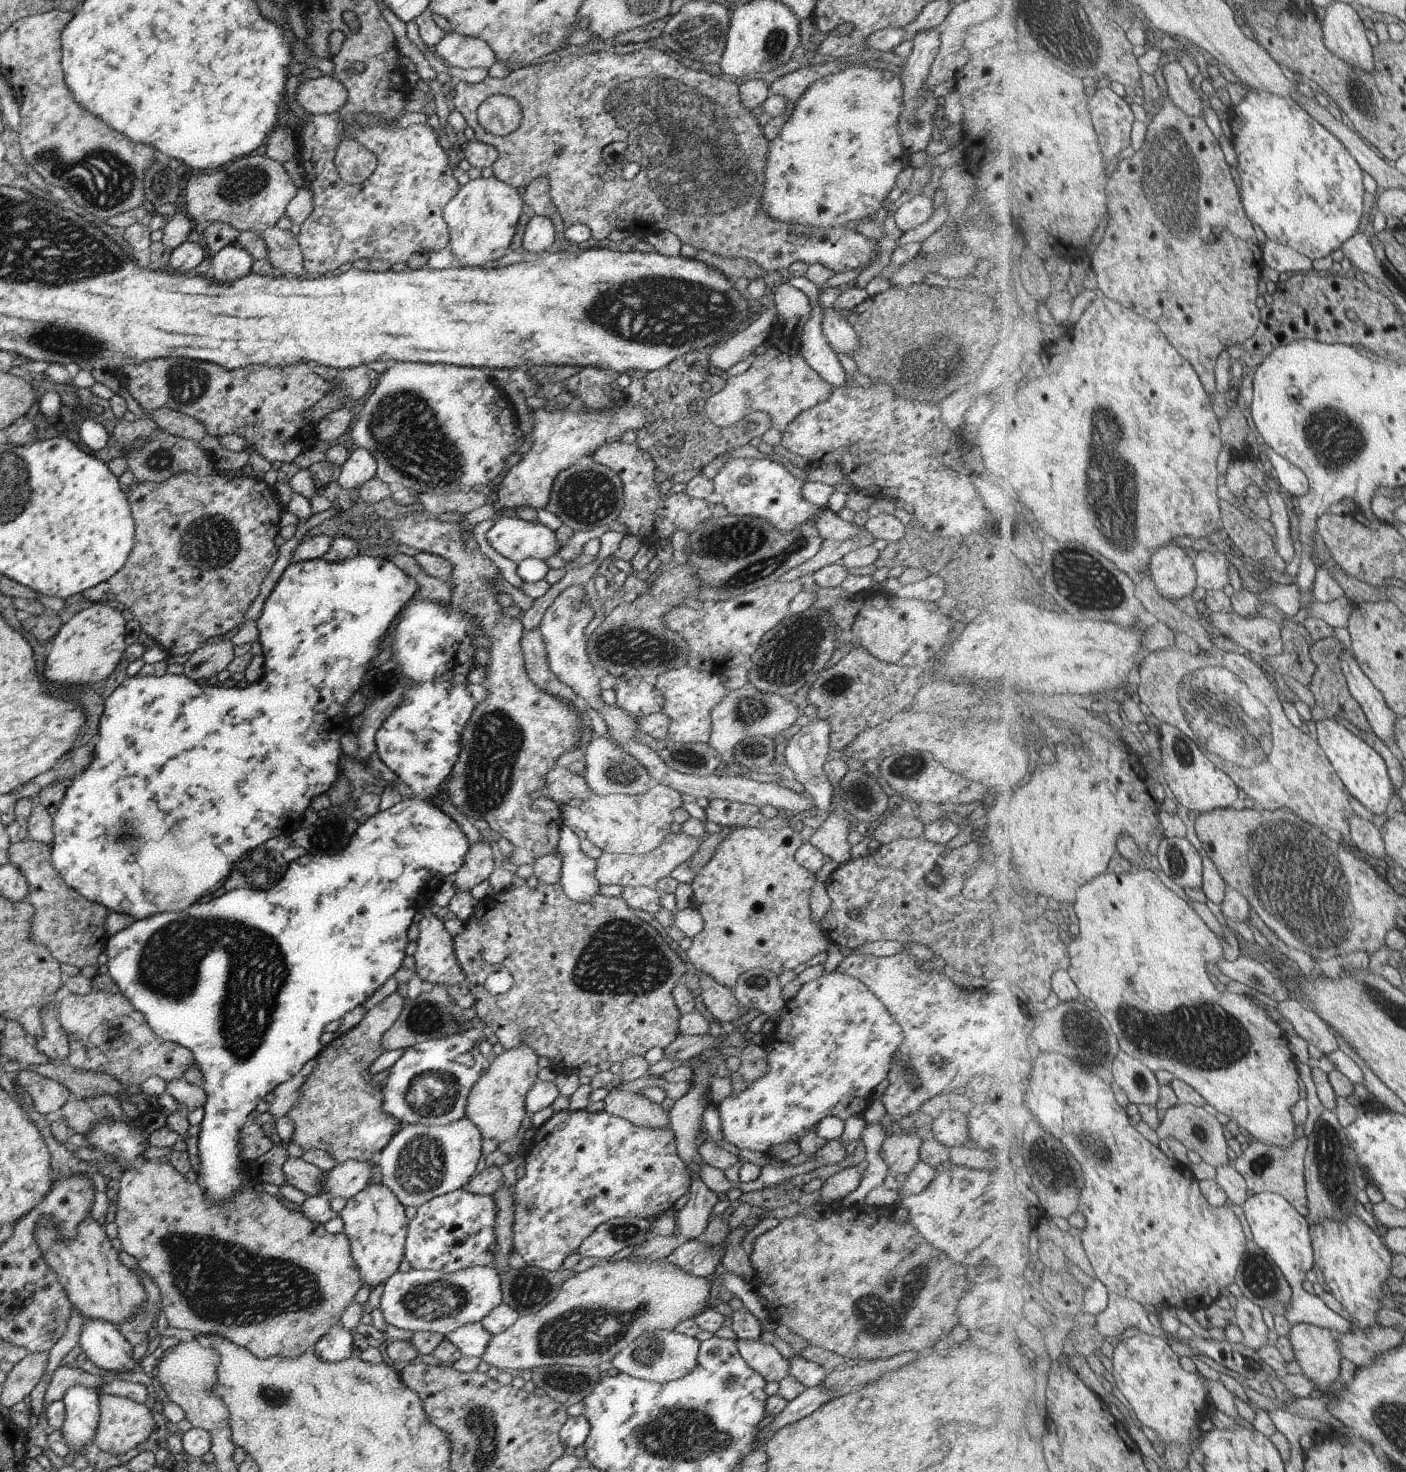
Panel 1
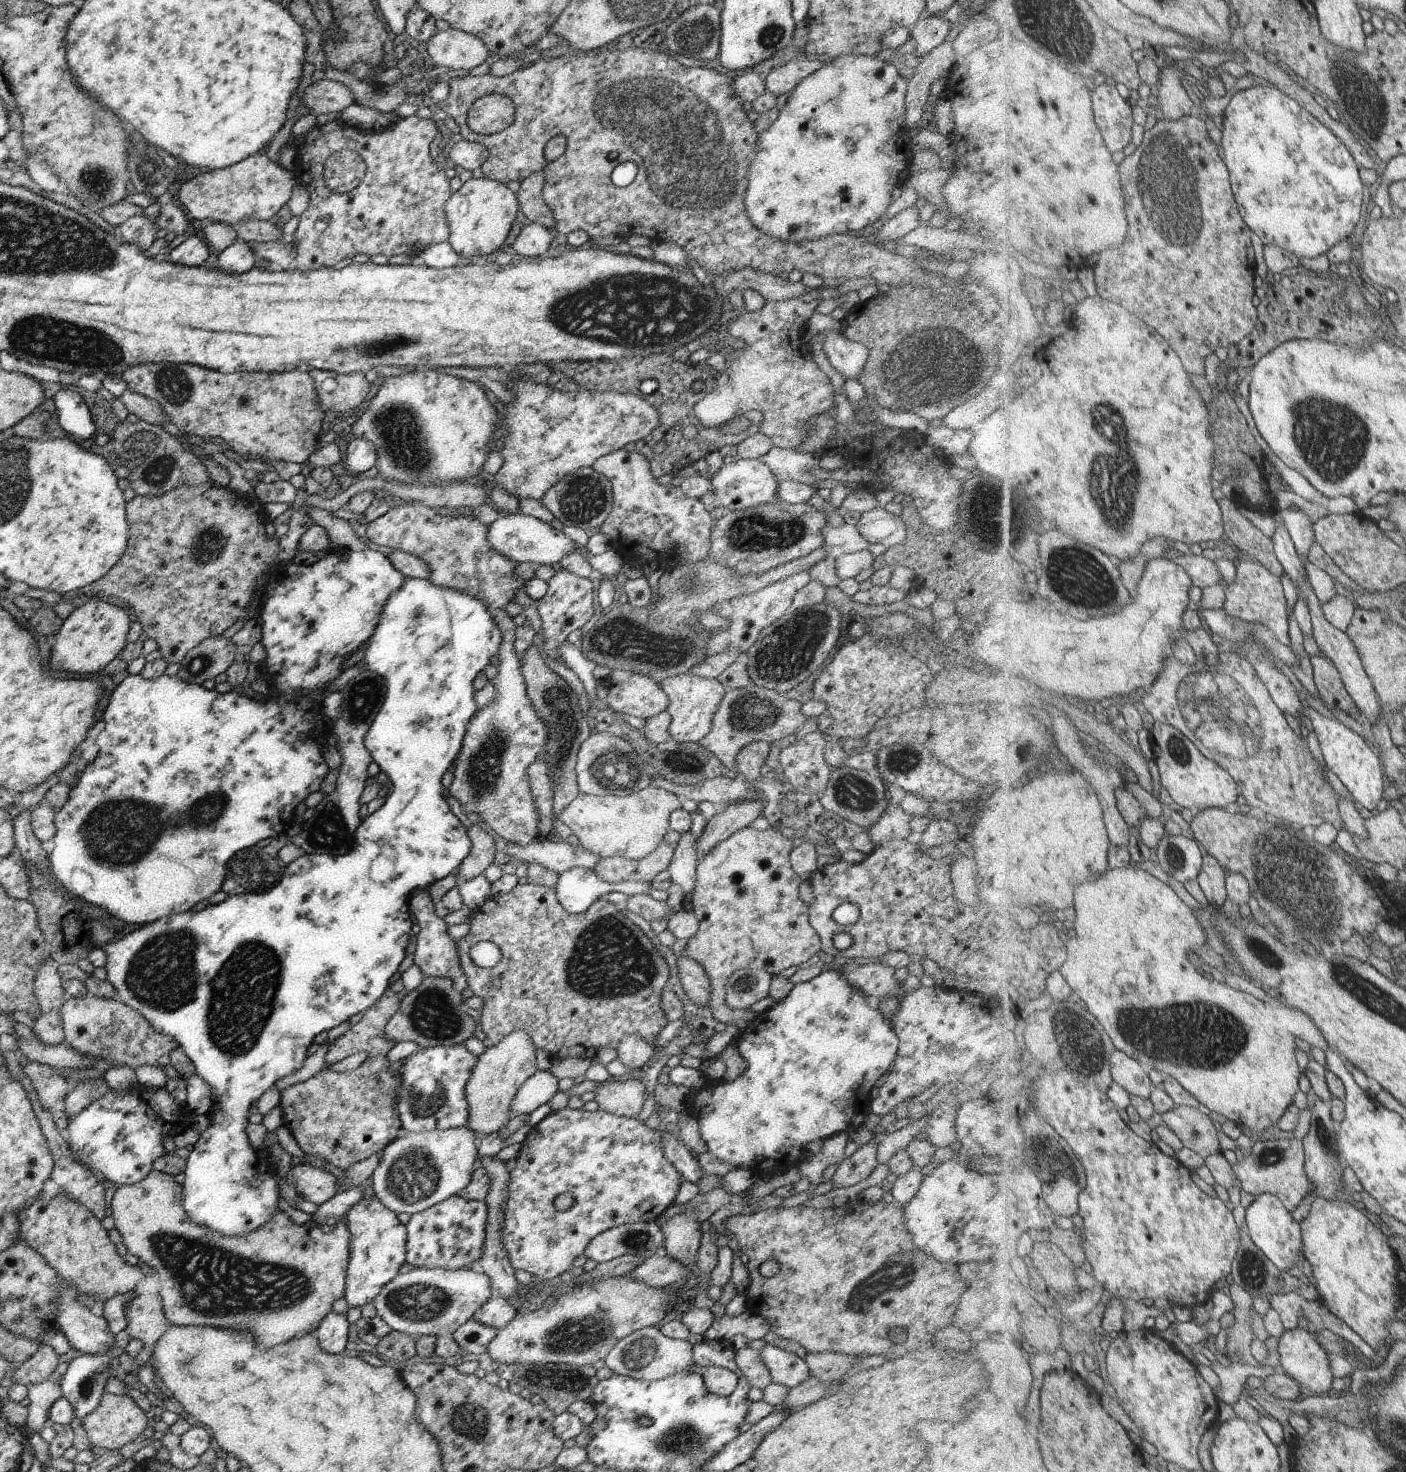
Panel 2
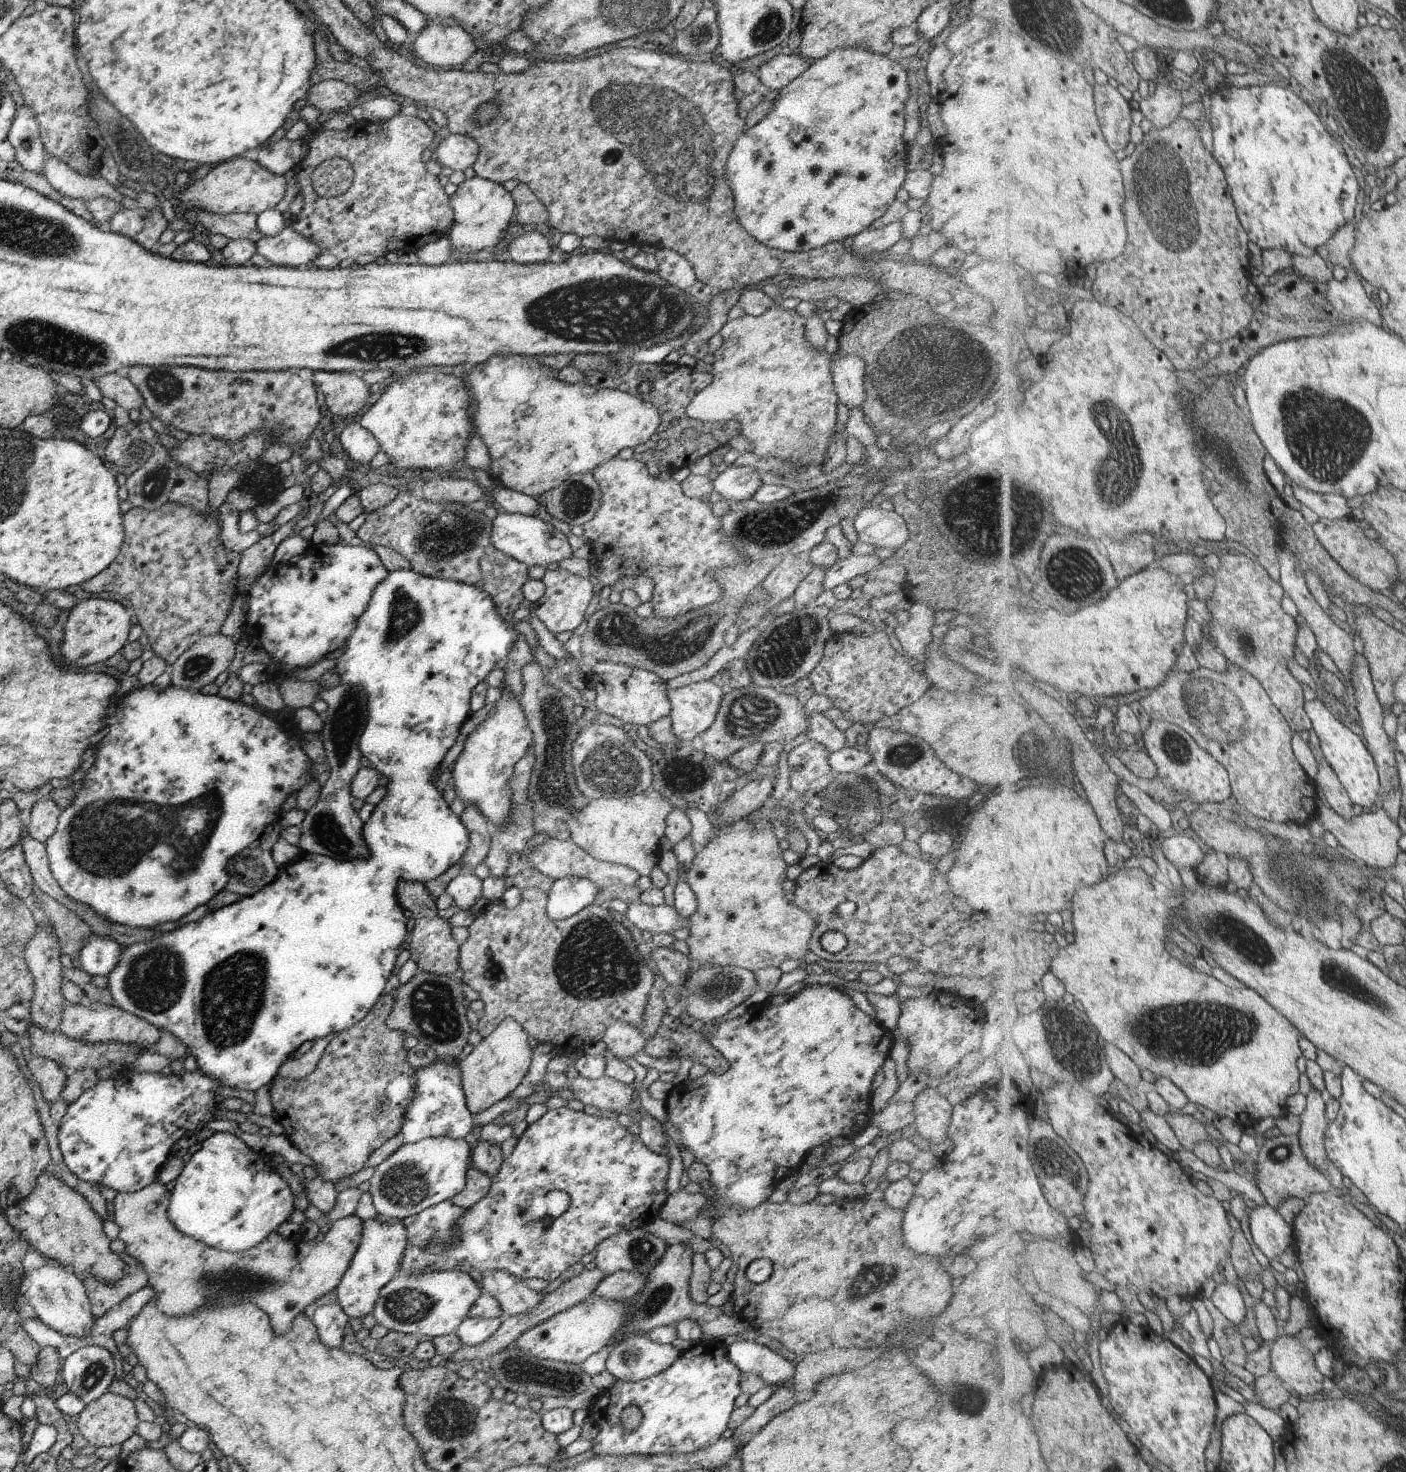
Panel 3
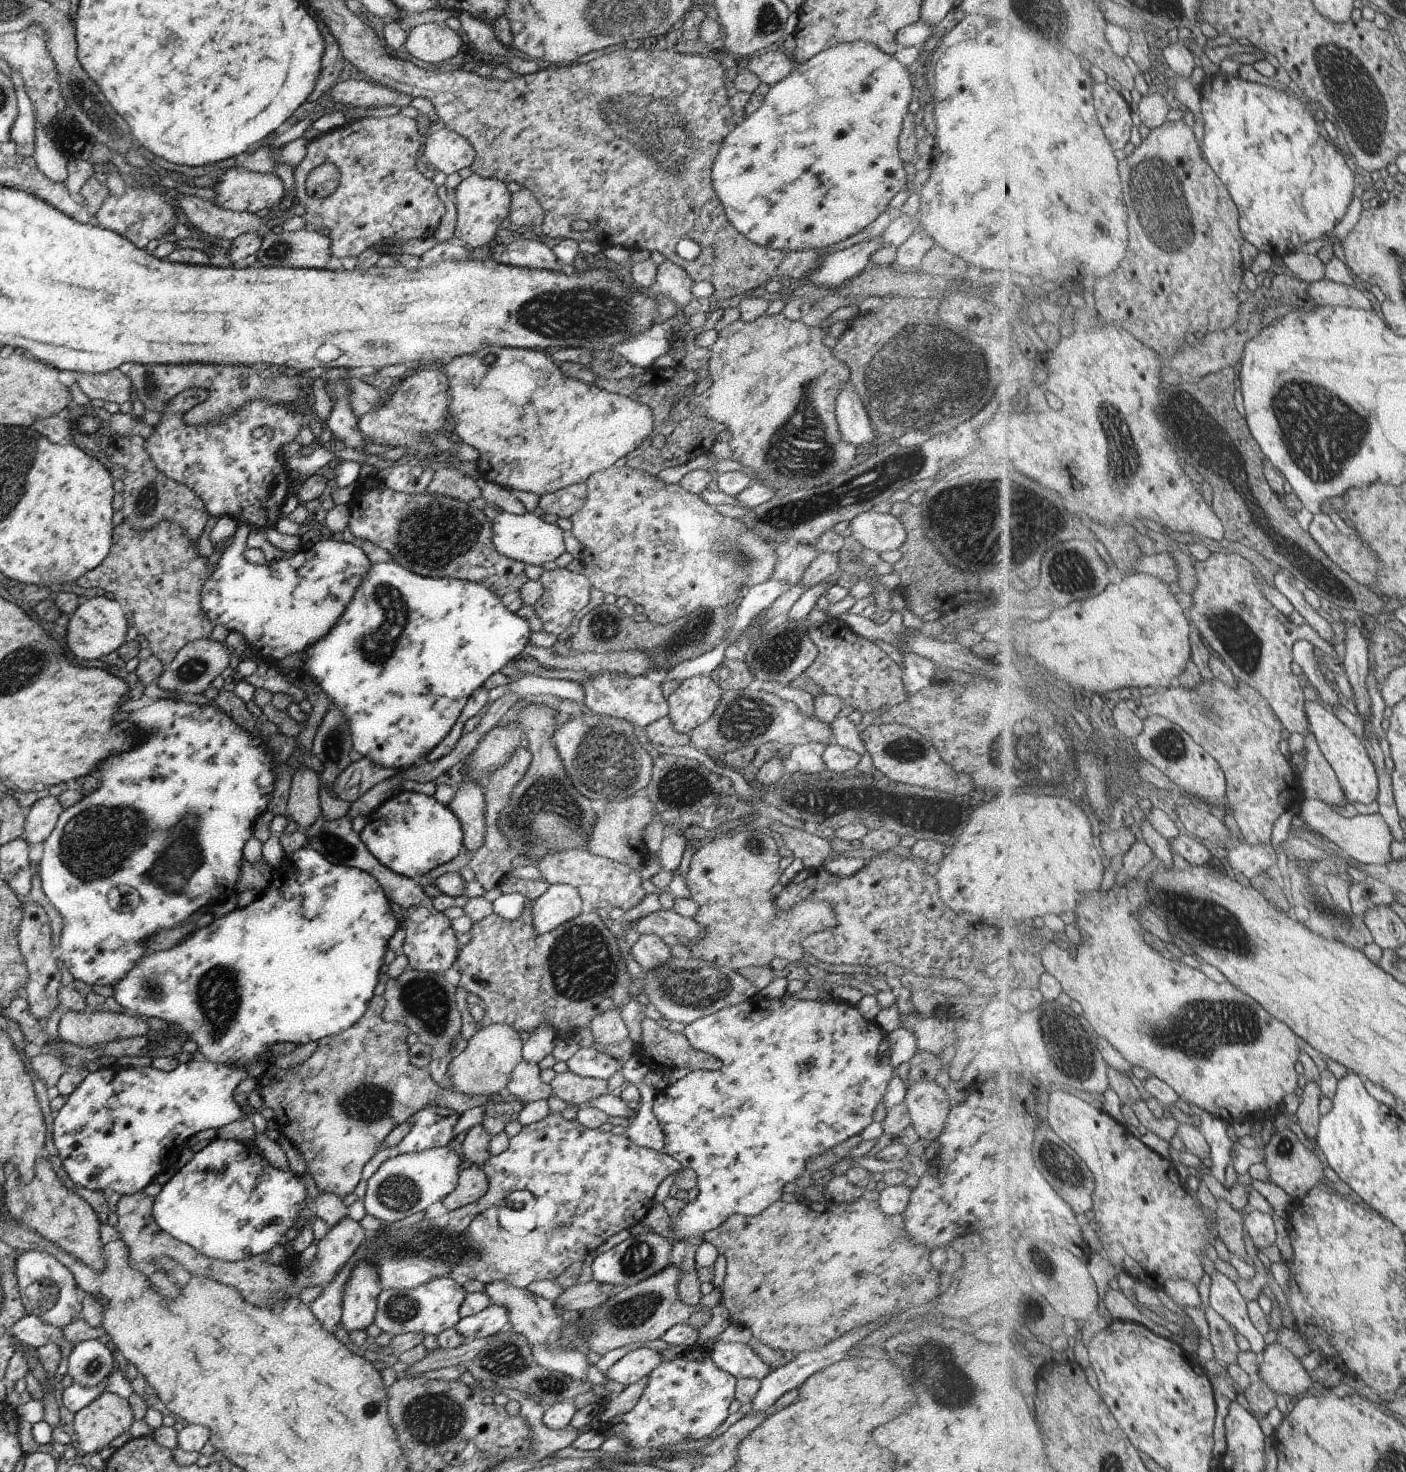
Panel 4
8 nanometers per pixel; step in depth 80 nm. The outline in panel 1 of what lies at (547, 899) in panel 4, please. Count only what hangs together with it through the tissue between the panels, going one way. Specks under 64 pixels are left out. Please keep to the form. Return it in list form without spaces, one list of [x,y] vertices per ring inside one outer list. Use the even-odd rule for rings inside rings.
[[[563,825],[560,827],[558,847],[562,855],[559,882],[563,892],[576,903],[588,901],[596,895],[599,886],[594,877],[596,860],[579,849],[579,839],[574,831]]]

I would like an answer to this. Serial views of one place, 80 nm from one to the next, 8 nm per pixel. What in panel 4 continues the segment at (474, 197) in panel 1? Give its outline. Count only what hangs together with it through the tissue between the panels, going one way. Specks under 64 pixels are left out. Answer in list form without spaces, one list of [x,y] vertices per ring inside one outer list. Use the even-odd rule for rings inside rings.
[[[472,174],[457,184],[455,194],[455,218],[454,242],[460,246],[483,246],[489,244],[497,234],[499,224],[507,217],[510,206],[511,193],[506,188],[505,182],[493,178],[482,178]]]

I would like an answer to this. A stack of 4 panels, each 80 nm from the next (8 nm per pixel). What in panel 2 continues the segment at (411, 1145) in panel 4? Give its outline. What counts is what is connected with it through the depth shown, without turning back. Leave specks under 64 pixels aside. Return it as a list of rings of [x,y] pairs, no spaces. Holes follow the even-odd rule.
[[[463,1043],[420,1047],[405,1057],[398,1072],[398,1087],[394,1094],[401,1128],[415,1131],[445,1130],[466,1126],[467,1107],[464,1086],[472,1073],[477,1057]]]

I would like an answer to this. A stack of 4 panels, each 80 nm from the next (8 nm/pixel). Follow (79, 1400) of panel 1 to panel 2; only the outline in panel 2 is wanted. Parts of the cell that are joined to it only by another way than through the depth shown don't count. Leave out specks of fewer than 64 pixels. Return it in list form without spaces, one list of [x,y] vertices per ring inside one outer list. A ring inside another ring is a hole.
[[[112,1347],[109,1351],[107,1351],[106,1354],[85,1355],[83,1353],[79,1353],[76,1358],[70,1361],[68,1364],[66,1373],[60,1380],[60,1391],[61,1397],[65,1398],[65,1400],[68,1400],[72,1408],[72,1415],[74,1418],[72,1419],[71,1426],[81,1426],[82,1420],[98,1405],[101,1395],[104,1394],[105,1379],[110,1374],[110,1362],[118,1352],[119,1349]]]

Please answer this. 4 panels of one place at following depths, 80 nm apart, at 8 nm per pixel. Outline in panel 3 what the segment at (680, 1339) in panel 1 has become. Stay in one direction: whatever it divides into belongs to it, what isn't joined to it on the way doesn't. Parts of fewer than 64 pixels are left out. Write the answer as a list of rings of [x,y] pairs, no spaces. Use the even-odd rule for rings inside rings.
[[[635,1333],[611,1344],[604,1369],[616,1380],[640,1381],[671,1366],[682,1352],[671,1343],[657,1343]]]

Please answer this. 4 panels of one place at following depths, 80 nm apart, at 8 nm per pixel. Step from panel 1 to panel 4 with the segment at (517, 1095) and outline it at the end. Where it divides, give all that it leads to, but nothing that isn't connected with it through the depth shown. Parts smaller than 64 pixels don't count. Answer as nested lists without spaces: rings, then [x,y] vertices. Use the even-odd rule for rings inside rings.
[[[507,1024],[483,1026],[467,1040],[466,1046],[447,1066],[449,1085],[453,1093],[477,1095],[484,1101],[503,1095],[507,1082],[511,1080],[511,1070],[521,1062],[521,1044],[518,1032]]]

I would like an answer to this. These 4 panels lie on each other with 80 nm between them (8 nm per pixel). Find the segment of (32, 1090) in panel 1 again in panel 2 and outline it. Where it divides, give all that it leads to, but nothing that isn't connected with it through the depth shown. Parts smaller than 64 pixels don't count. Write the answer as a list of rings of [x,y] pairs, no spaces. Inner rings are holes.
[[[31,1061],[22,1067],[22,1071],[32,1082],[33,1090],[43,1110],[58,1108],[65,1095],[71,1090],[69,1084],[47,1065]]]

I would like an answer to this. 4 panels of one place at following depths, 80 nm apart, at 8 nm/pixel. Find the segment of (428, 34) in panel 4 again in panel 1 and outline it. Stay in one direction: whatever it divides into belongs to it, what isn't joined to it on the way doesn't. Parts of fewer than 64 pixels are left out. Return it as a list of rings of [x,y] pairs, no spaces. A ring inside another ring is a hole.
[[[457,33],[446,34],[433,48],[434,54],[455,68],[489,68],[495,62],[494,52],[481,39]]]

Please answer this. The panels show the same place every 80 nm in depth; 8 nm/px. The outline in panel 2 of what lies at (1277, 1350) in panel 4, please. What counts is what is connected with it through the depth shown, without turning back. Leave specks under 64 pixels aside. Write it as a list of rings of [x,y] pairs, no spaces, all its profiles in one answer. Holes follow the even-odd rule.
[[[1312,1327],[1287,1330],[1281,1337],[1280,1353],[1282,1354],[1281,1365],[1285,1366],[1287,1375],[1300,1382],[1305,1392],[1317,1392],[1323,1394],[1329,1390],[1333,1384],[1333,1372],[1331,1372],[1331,1362],[1329,1353],[1325,1347],[1315,1338]]]

